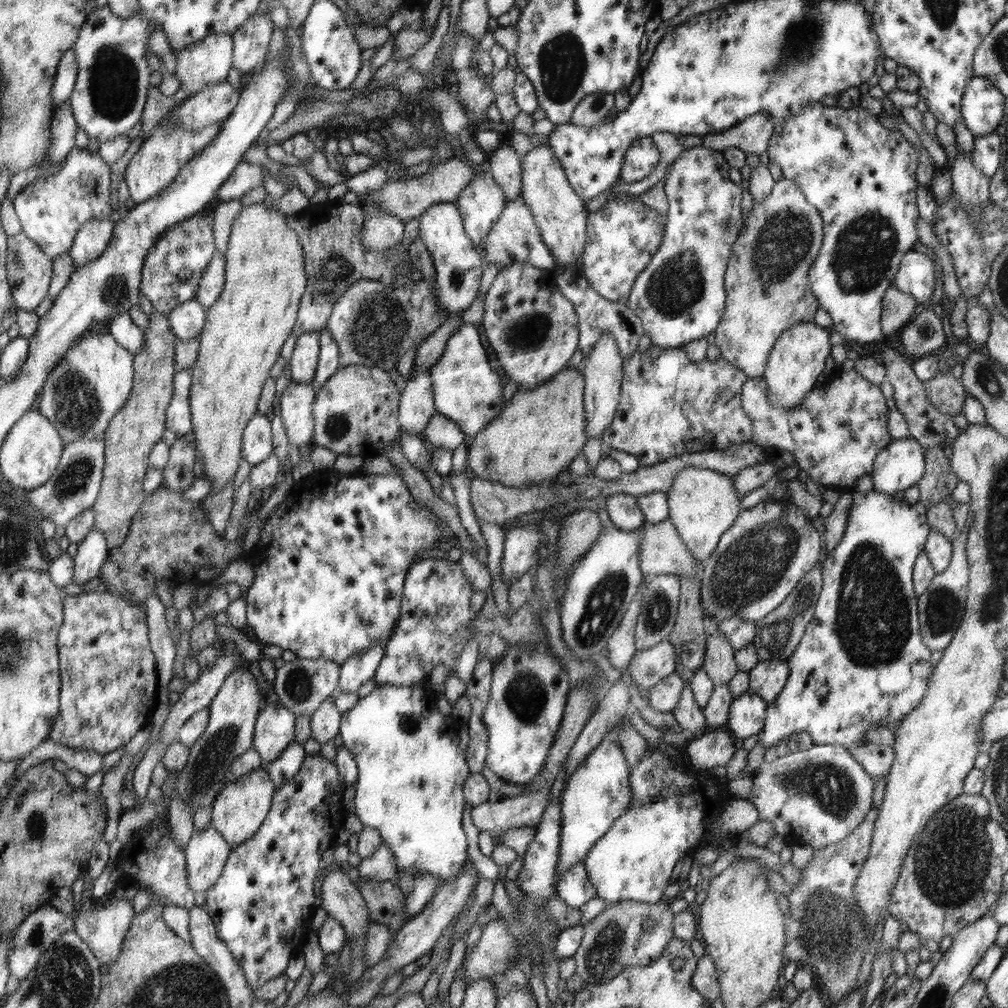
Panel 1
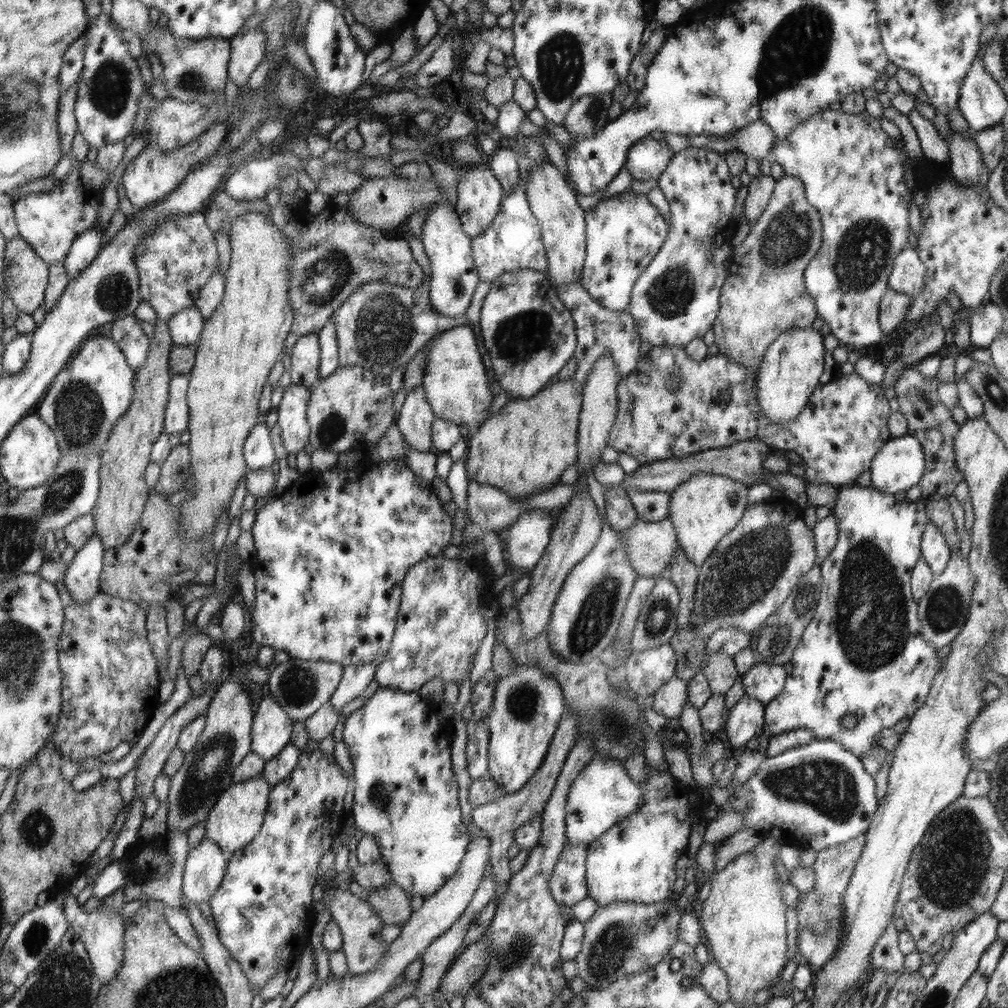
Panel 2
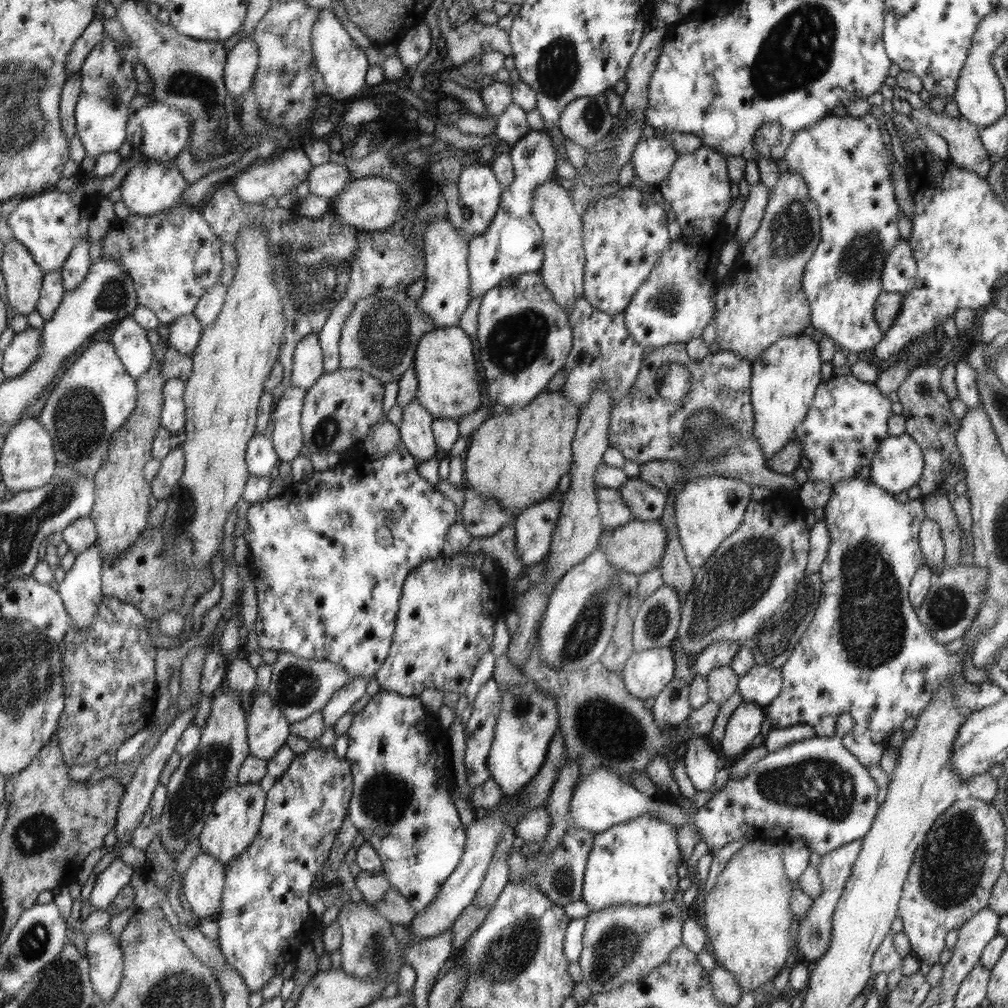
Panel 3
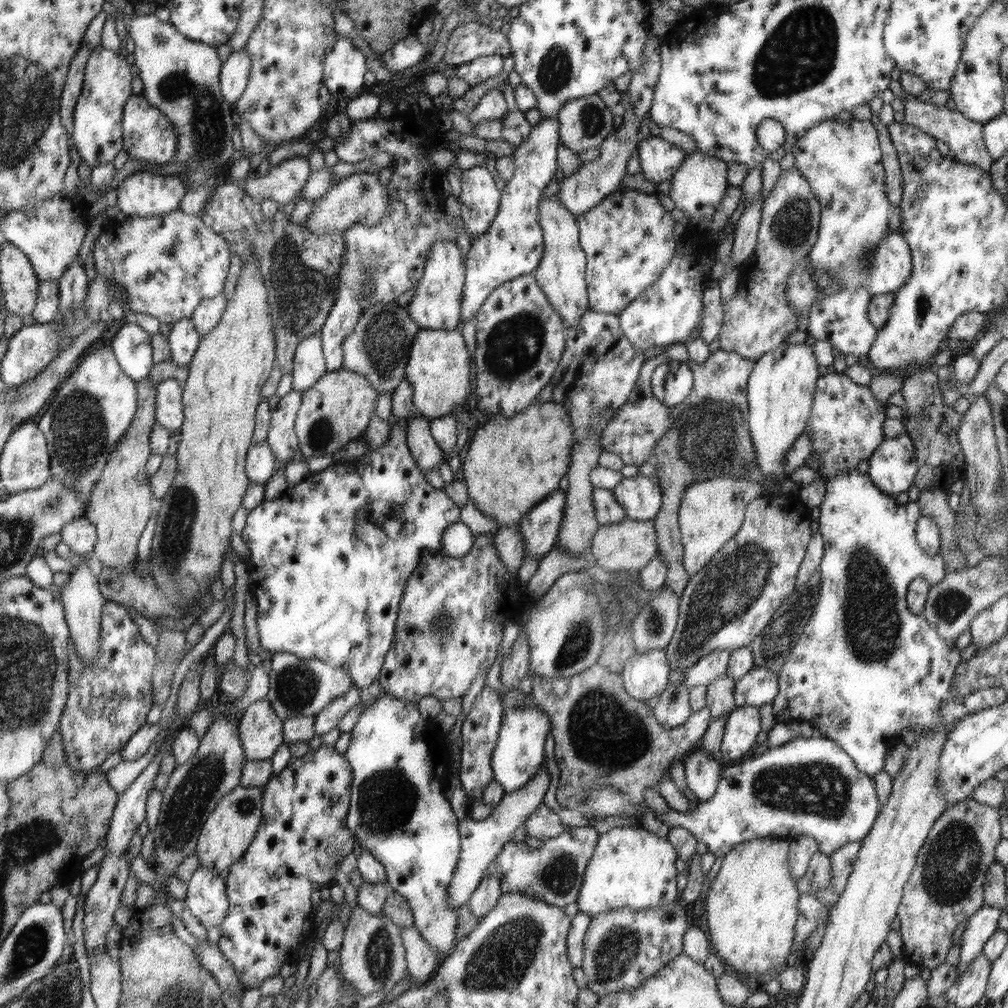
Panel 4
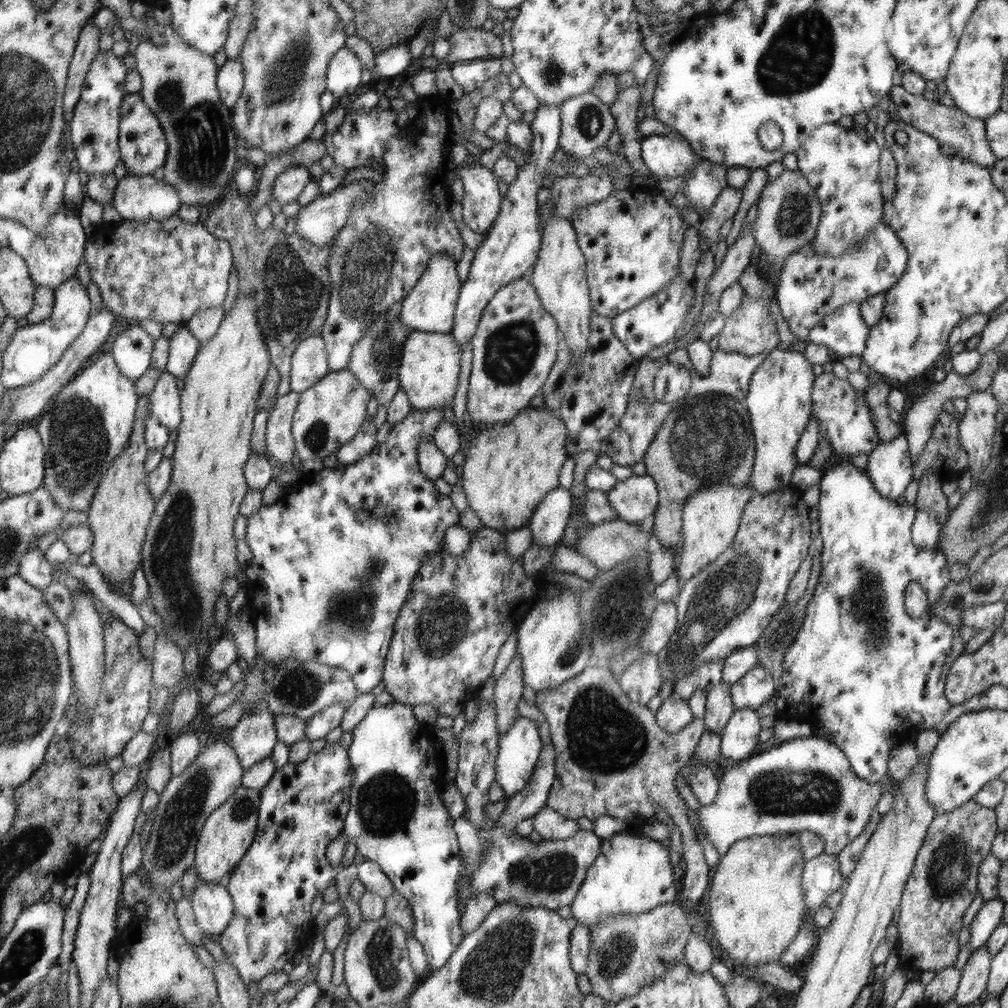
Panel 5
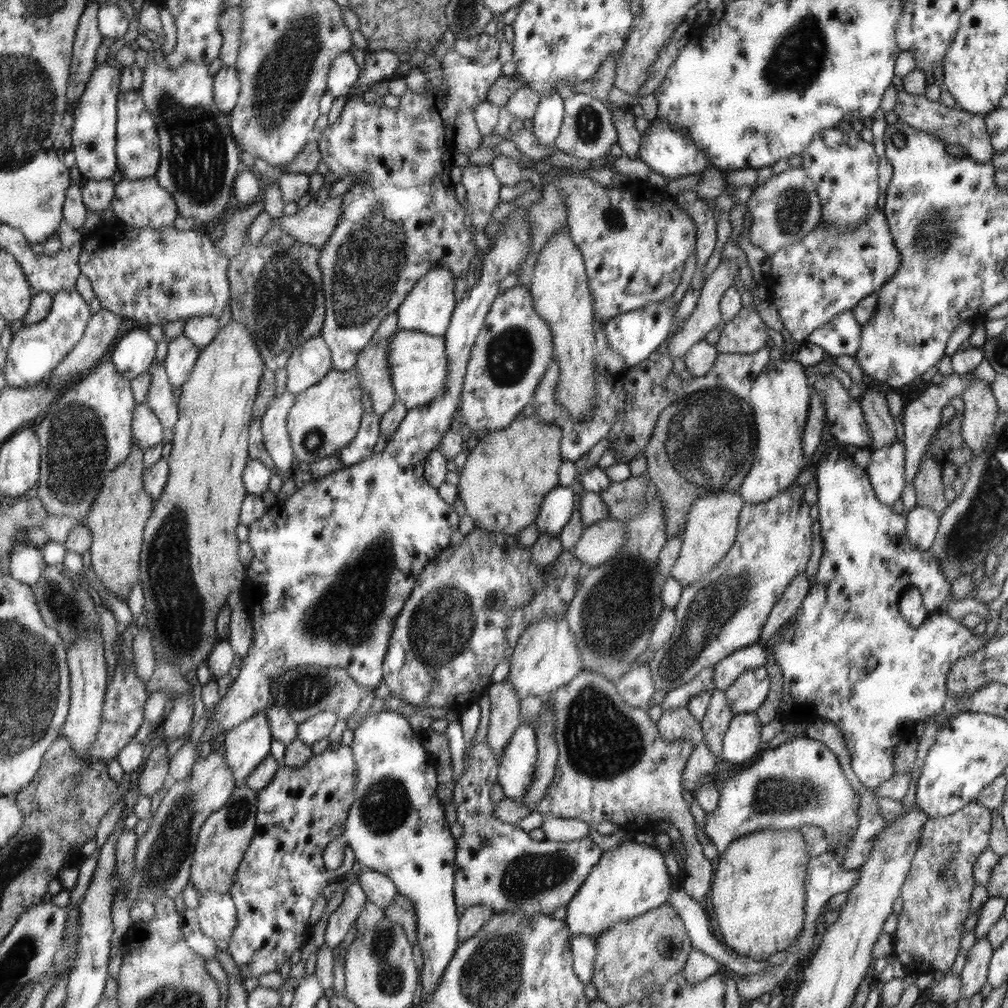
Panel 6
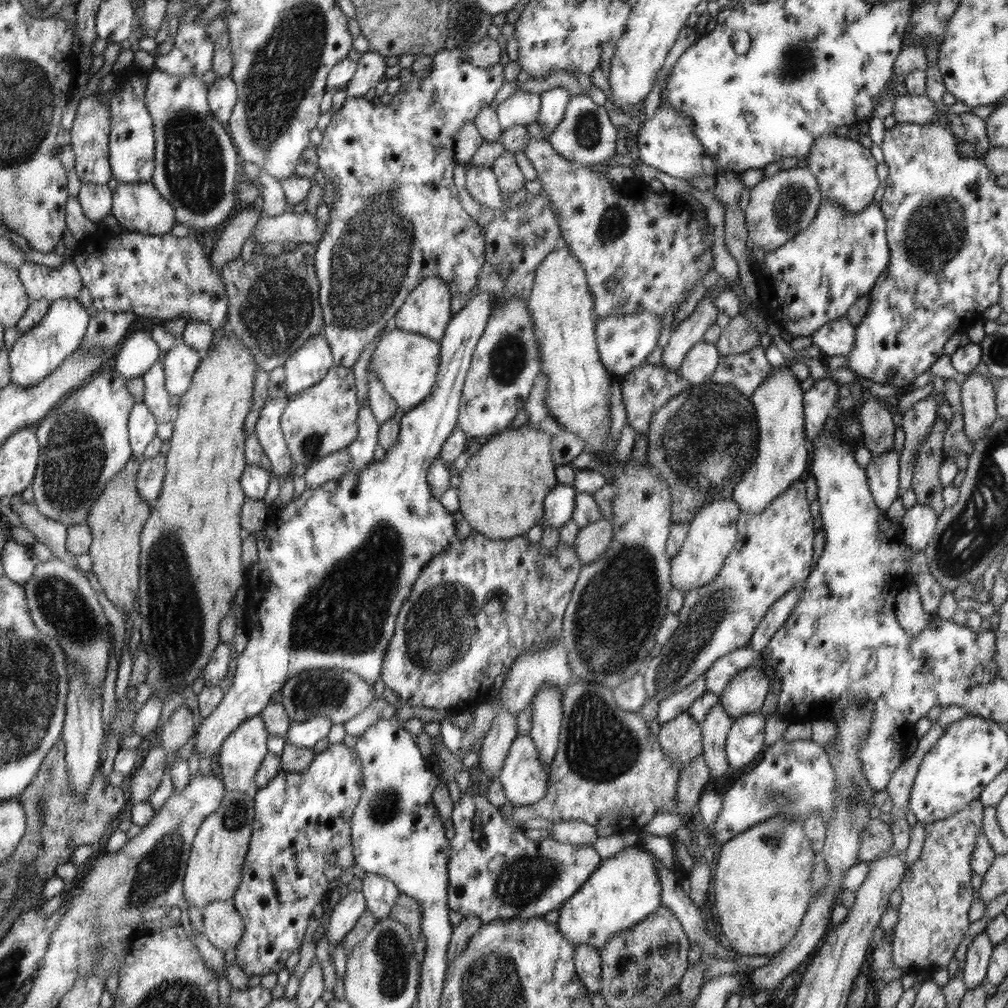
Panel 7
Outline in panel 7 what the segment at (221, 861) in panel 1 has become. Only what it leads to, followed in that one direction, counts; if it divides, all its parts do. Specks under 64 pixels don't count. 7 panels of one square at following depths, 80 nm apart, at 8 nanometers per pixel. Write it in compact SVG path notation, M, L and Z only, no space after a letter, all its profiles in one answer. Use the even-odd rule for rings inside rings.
M229 902L210 903L201 909L206 938L218 949L235 948L245 934L241 913Z

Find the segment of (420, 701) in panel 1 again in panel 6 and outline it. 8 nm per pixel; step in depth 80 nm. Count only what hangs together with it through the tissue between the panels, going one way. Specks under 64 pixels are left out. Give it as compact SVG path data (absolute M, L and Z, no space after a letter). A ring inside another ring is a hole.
M383 709L367 717L366 721L354 730L353 755L357 760L359 778L355 790L355 802L349 812L349 820L342 836L333 840L326 848L324 863L330 870L336 870L343 858L342 849L354 848L361 866L367 866L387 876L397 891L409 897L417 911L417 939L423 954L421 972L422 994L431 994L439 986L449 963L459 947L460 919L456 915L456 893L453 891L456 882L456 838L452 838L450 828L444 820L443 805L436 798L436 768L434 758L422 746L424 731L416 734L410 728L408 718L402 713Z

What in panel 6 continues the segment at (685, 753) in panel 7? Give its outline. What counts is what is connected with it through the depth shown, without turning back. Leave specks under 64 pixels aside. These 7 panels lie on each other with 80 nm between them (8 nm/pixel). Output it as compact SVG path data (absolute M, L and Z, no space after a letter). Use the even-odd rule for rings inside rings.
M687 706L663 712L658 720L657 729L661 737L669 742L687 738L696 747L703 740L701 721L689 711Z

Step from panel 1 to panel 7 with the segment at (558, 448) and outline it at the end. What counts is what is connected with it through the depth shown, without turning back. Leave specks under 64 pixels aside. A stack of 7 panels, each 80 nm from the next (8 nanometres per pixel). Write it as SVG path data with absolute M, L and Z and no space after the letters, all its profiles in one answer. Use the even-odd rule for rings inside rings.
M524 424L518 429L510 429L511 425L497 435L492 435L482 444L478 453L472 455L467 467L459 473L460 484L457 491L460 501L460 512L466 522L482 536L490 540L513 539L522 537L536 527L544 518L545 496L558 484L552 455L553 435L545 430L534 428L532 424Z

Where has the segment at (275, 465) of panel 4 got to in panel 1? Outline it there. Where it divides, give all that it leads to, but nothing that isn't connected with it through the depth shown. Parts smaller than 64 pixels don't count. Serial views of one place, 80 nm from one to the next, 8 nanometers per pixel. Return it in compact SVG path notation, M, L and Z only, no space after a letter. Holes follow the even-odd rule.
M255 412L245 428L244 456L251 466L264 462L273 453L270 422L266 415Z

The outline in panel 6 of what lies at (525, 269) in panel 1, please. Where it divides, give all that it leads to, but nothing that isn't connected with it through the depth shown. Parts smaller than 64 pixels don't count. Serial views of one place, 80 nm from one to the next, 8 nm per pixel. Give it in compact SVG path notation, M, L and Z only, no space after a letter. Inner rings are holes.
M514 286L499 294L469 359L461 395L463 423L472 432L494 432L506 428L536 394L542 375L553 361L554 337L549 324L536 311L526 286Z

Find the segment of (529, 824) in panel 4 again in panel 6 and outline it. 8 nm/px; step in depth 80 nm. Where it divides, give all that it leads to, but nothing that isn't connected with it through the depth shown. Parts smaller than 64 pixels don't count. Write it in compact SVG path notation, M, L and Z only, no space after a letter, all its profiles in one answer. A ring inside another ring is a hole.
M544 816L542 827L545 838L556 842L574 842L584 840L593 828L591 824L575 818L560 818L559 816Z

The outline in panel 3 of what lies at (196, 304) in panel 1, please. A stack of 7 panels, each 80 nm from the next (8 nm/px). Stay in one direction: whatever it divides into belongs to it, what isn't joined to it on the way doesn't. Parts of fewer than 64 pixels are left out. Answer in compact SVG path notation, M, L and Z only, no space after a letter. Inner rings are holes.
M193 314L181 316L169 324L169 347L180 354L192 354L201 341L203 325Z

